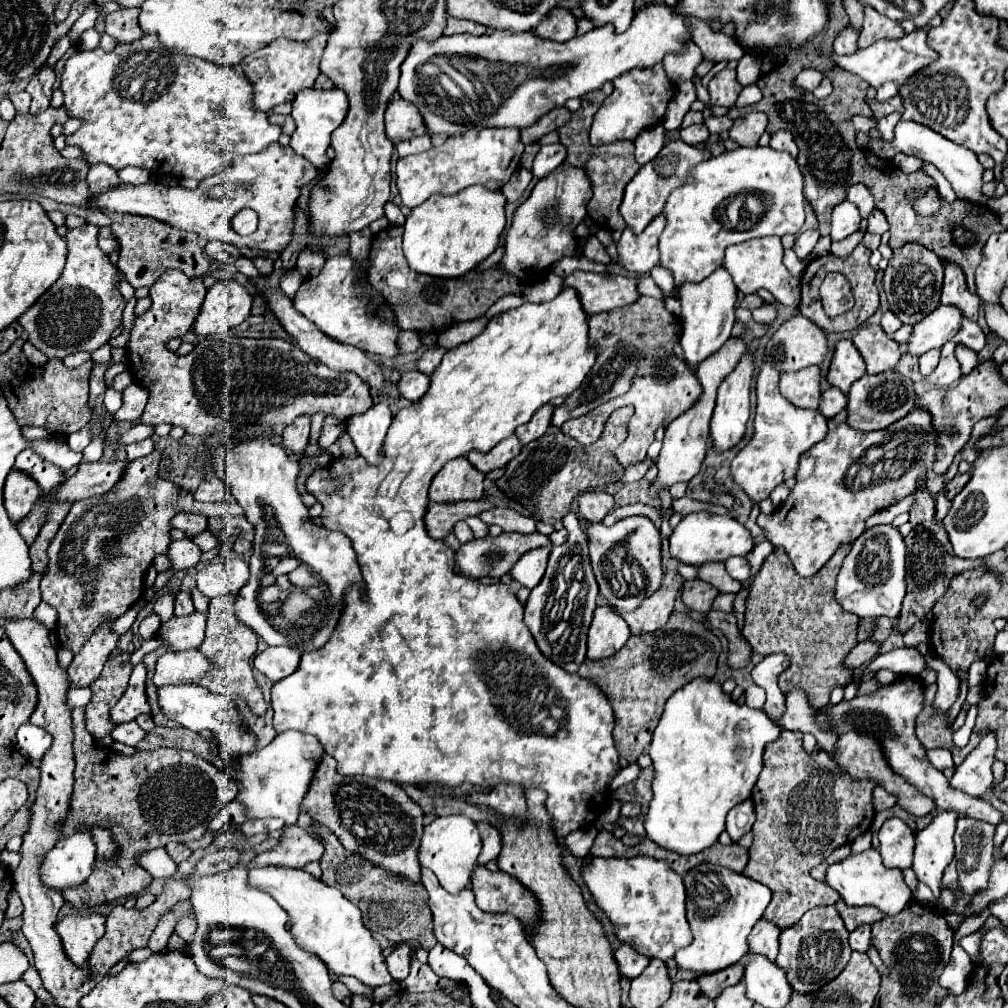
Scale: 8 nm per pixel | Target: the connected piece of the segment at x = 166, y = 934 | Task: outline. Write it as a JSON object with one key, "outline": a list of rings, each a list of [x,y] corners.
{"outline":[[[189,901],[177,903],[177,905],[159,921],[157,929],[153,931],[153,935],[151,935],[151,939],[149,939],[149,949],[151,949],[151,951],[157,953],[157,951],[163,951],[163,949],[167,947],[167,939],[169,939],[171,933],[173,933],[173,925],[175,925],[177,919],[179,919],[181,915],[185,915],[185,913],[193,913]]]}

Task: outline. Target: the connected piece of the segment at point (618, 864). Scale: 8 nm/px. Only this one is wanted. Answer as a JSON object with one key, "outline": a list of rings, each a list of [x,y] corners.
{"outline":[[[635,855],[635,857],[593,857],[583,863],[581,877],[589,887],[593,901],[607,915],[613,933],[621,943],[631,945],[639,955],[667,961],[677,949],[693,941],[685,917],[685,885],[665,861]]]}

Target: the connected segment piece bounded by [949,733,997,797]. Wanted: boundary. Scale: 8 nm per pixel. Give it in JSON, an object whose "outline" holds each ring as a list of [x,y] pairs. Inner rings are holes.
{"outline":[[[987,733],[983,741],[973,749],[965,761],[955,769],[955,775],[949,779],[953,789],[959,789],[971,797],[981,797],[993,783],[991,765],[995,761],[993,753],[997,749],[997,741],[993,733]]]}

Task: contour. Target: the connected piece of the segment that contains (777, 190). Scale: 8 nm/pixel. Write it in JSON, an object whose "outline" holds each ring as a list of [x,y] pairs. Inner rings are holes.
{"outline":[[[739,147],[735,151],[725,151],[719,157],[711,157],[703,163],[699,163],[695,169],[689,171],[689,177],[679,189],[673,189],[669,195],[665,207],[665,229],[659,237],[659,251],[661,251],[661,267],[669,269],[675,279],[675,291],[683,283],[699,283],[705,277],[709,277],[715,269],[723,265],[725,249],[733,243],[741,243],[753,237],[767,237],[767,235],[785,235],[785,233],[797,233],[805,221],[803,213],[803,177],[797,167],[797,161],[785,153],[785,151],[773,151],[769,147]],[[739,193],[757,193],[765,205],[765,213],[759,217],[757,223],[751,223],[747,215],[741,215],[737,225],[733,225],[729,219],[717,219],[719,203],[731,197],[737,197]]]}

